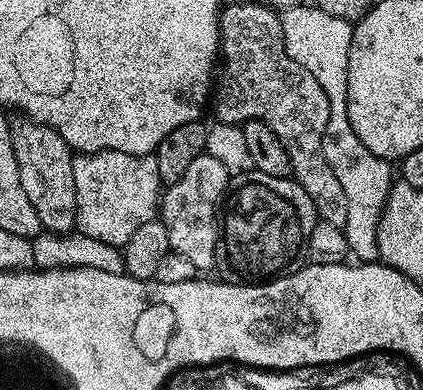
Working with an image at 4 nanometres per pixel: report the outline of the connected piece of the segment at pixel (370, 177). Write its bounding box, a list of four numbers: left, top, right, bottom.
[324,116,393,263]

